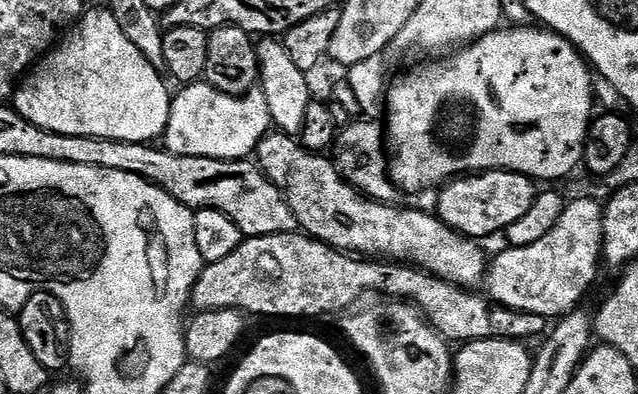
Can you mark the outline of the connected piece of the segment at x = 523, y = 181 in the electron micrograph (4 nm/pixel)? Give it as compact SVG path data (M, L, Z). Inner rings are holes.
M478 172L447 181L439 189L438 195L440 197L436 200L434 212L440 221L466 237L481 238L480 236L492 236L495 232L503 233L514 222L518 222L518 218L522 218L522 214L526 214L526 210L530 210L530 206L536 201L538 188L531 176L523 176L521 172Z

